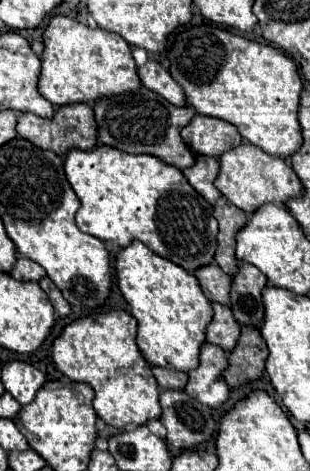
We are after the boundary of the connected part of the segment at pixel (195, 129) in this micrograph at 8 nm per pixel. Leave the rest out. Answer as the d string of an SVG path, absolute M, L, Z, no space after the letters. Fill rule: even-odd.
M195 115L191 123L181 129L181 137L193 153L211 157L219 157L223 151L241 143L241 135L235 125L205 115Z

